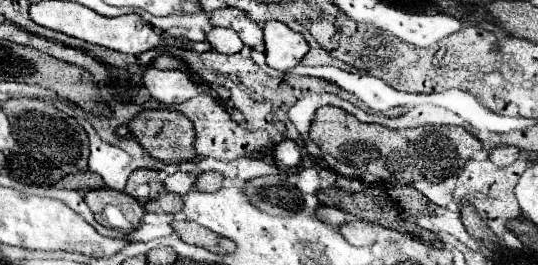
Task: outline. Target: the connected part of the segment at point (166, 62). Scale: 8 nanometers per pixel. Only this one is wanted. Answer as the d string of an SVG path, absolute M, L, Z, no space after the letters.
M166 53L156 57L152 65L158 67L158 69L182 69L182 71L186 71L186 63L182 63L180 59L176 59L172 55L166 55Z

